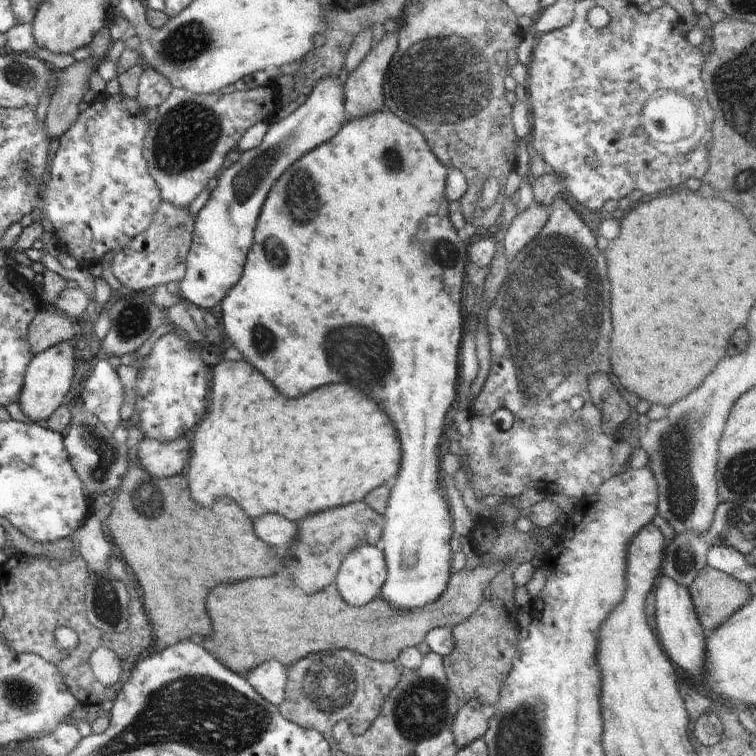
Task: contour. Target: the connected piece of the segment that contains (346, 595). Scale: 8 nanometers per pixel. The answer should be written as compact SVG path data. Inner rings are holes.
M360 545L342 561L335 578L342 598L355 607L363 607L380 597L387 579L384 554L377 545Z

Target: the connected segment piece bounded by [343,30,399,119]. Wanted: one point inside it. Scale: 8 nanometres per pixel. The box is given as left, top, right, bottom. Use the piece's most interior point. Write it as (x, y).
(363, 88)

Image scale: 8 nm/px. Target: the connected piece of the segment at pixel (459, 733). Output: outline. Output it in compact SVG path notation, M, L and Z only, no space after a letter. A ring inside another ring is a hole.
M476 699L464 700L453 722L457 750L480 739L489 727L489 711Z

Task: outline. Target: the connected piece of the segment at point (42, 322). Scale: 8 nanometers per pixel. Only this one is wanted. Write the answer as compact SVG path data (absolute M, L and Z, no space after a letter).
M41 310L31 322L28 342L33 356L56 346L62 341L70 341L75 333L76 320L53 310Z

